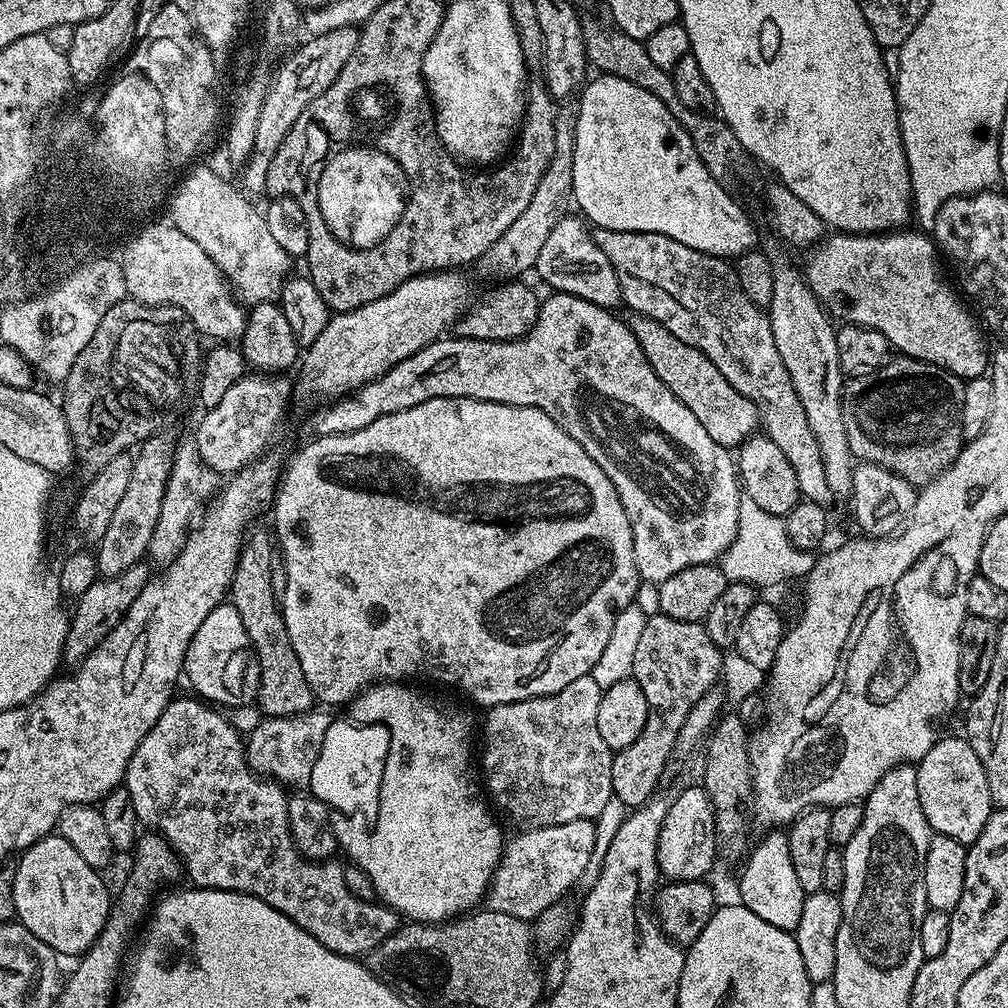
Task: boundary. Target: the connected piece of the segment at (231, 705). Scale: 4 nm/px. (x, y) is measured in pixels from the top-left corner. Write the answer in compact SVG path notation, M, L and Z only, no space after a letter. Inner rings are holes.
M230 602L210 610L210 614L206 614L206 622L198 626L198 634L194 634L186 650L183 675L192 683L196 691L193 693L213 705L231 710L256 704L260 689L260 663L246 634L246 626L242 626L242 618Z

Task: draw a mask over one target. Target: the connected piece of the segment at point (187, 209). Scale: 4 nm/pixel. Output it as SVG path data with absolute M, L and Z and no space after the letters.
M195 168L177 186L172 201L171 196L167 201L172 227L182 230L186 238L194 238L210 254L210 262L218 266L237 300L248 306L275 301L290 275L290 258L270 235L263 211L256 209L239 187L227 184L214 169Z

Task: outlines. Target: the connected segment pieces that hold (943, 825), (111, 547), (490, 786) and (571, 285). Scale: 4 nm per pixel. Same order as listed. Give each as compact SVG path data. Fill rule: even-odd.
M963 735L937 739L936 745L915 765L915 769L918 802L922 802L922 814L926 814L926 822L933 833L954 838L965 846L973 844L994 810L990 782L986 782L986 770L982 770L974 746L970 746Z
M161 430L139 445L140 457L137 455L132 461L130 486L126 486L124 497L118 501L118 507L106 526L106 534L102 534L94 548L96 568L101 577L122 574L148 556L150 538L154 538L154 530L162 514L162 498L172 473L172 456L176 453L177 441L171 440L166 433Z
M591 674L570 682L566 690L542 698L510 702L487 709L484 720L484 753L479 753L482 784L497 809L501 808L521 829L558 826L575 820L595 821L606 802L614 799L610 782L613 751L598 734L598 702L602 690Z
M567 214L547 235L538 253L534 272L549 284L552 292L565 292L609 310L619 309L624 304L624 295L618 274L614 274L614 266L610 266L606 254L602 254L602 246L598 246L589 225L579 215L576 216Z

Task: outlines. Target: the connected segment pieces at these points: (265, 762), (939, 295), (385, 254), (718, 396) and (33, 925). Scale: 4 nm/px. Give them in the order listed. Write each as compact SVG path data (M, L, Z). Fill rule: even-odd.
M313 710L304 712L300 716L264 716L258 722L258 726L254 726L254 730L247 733L246 751L248 754L248 764L253 772L263 773L265 777L271 778L281 786L289 786L288 784L307 785L310 778L310 770L314 770L314 762L318 762L318 754L322 750L322 741L326 738L326 730L330 730L333 717L327 716L324 712Z
M893 230L879 234L836 232L829 235L807 253L808 261L802 264L804 281L817 300L827 306L829 317L840 319L841 325L857 324L878 330L878 334L886 334L889 345L897 353L942 366L965 382L985 375L990 368L990 352L984 349L977 317L958 295L957 289L944 281L944 272L940 269L942 260L933 237L920 230L908 231Z
M308 192L306 196L296 200L302 202L302 210L306 210L308 224L312 227L312 241L306 257L306 263L308 263L306 272L314 282L318 294L322 294L325 302L330 302L330 310L334 307L330 294L336 300L336 296L344 292L344 302L350 302L352 298L352 304L348 304L349 312L385 296L386 286L390 290L390 228L376 242L364 244L364 246L354 244L352 240L340 238L332 230L330 220L326 220L320 194L322 192Z
M639 314L631 318L633 320L627 321L628 329L638 340L642 354L646 354L646 362L650 362L654 374L662 378L670 394L674 394L674 398L678 398L678 402L682 402L682 406L686 406L686 410L690 410L690 414L702 422L706 434L710 434L714 442L729 450L739 449L761 427L760 411L756 403L738 394L738 390L726 382L726 374L722 374L722 370L718 370L718 366L714 366L714 362L710 362L702 350L686 346L682 338L674 338L674 334L670 334L662 322L654 322L649 316Z
M59 834L42 837L19 853L17 860L20 861L12 872L15 919L26 926L34 938L46 942L46 946L50 946L61 957L76 958L87 952L89 946L102 934L114 903L113 897L108 897L108 888L100 877L103 875L92 868L90 862L86 862L86 858L82 858L82 854L78 854L78 850L74 850L74 846L70 846L70 842Z

